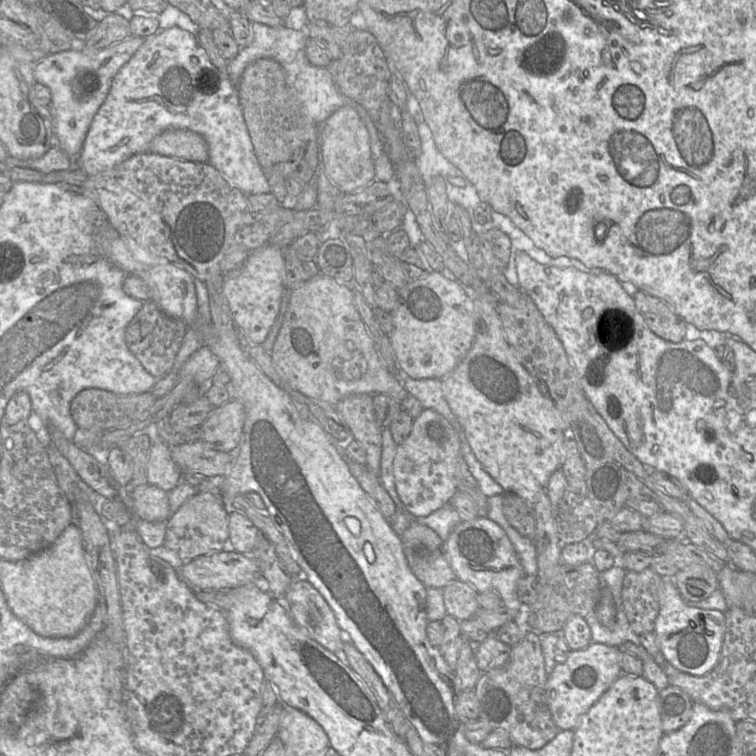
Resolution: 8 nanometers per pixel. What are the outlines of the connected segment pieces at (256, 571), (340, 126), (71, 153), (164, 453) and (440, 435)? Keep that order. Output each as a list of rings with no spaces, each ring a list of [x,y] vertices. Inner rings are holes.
[[[223,550],[184,562],[177,573],[195,593],[204,590],[233,590],[253,584],[256,577],[261,575],[259,561],[252,554]]]
[[[342,106],[320,125],[319,149],[323,170],[341,194],[357,192],[375,180],[370,136],[354,108]]]
[[[130,36],[102,49],[74,45],[69,50],[49,54],[35,64],[36,82],[45,85],[51,92],[50,109],[57,145],[71,159],[74,160],[81,152],[92,119],[105,101],[114,76],[143,42],[142,37]]]
[[[162,440],[153,442],[147,464],[148,483],[166,492],[184,480],[184,473],[173,461],[170,450]]]
[[[423,409],[413,420],[406,440],[397,446],[393,461],[396,491],[409,514],[428,516],[450,503],[457,491],[456,469],[461,455],[460,440],[453,426],[433,409]]]

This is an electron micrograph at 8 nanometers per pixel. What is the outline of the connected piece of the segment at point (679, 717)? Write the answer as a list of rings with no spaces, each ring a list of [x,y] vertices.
[[[669,684],[659,691],[659,714],[664,734],[680,729],[690,720],[693,703],[677,686]]]

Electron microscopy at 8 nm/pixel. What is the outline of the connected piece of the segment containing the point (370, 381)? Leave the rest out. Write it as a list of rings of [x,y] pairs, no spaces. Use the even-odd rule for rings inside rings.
[[[319,273],[292,289],[284,322],[273,346],[271,357],[281,378],[303,395],[336,405],[351,394],[386,394],[399,403],[409,394],[403,383],[392,375],[376,351],[354,303],[352,287],[339,284]]]

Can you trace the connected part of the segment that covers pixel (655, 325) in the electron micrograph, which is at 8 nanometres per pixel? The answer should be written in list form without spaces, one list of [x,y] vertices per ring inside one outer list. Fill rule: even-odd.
[[[638,289],[632,299],[648,328],[670,342],[686,339],[687,323],[660,298]]]

